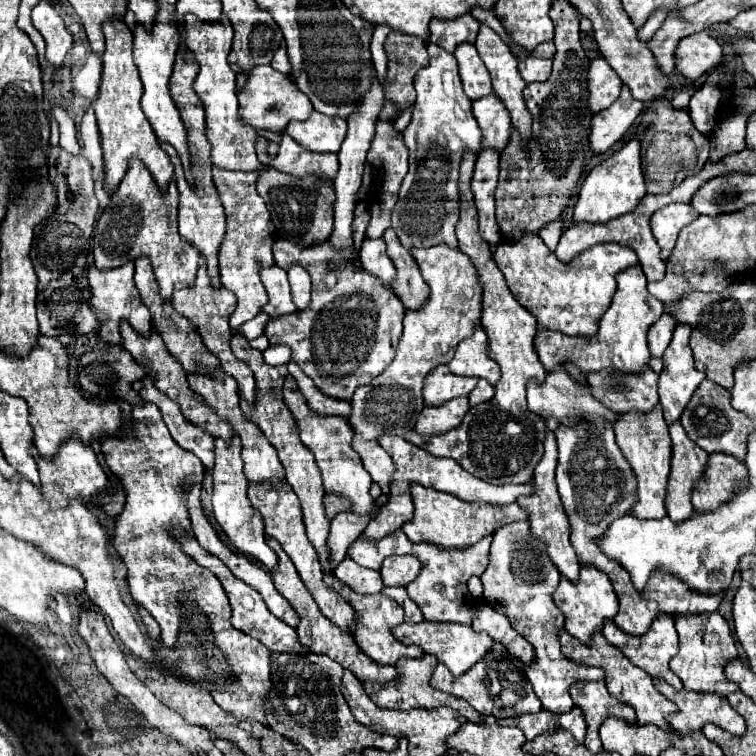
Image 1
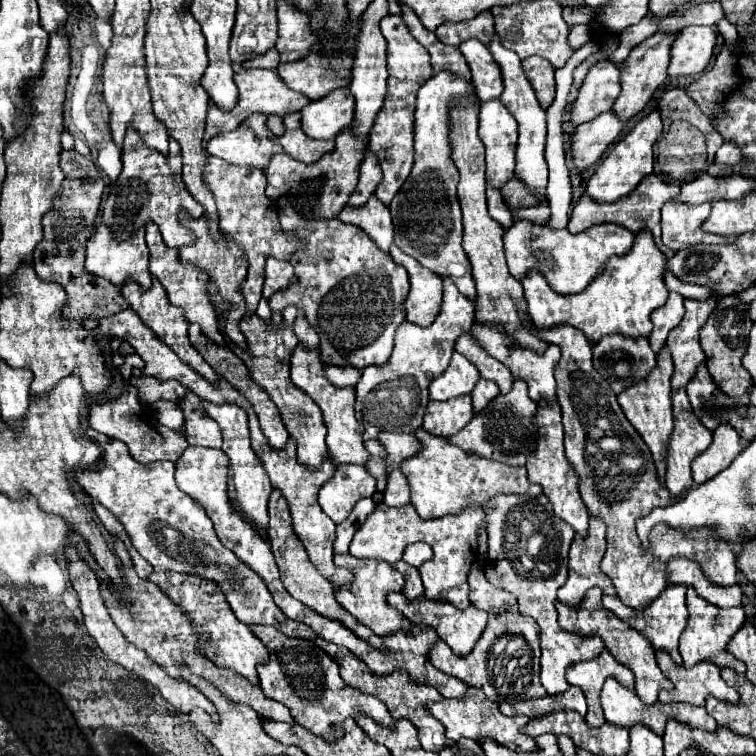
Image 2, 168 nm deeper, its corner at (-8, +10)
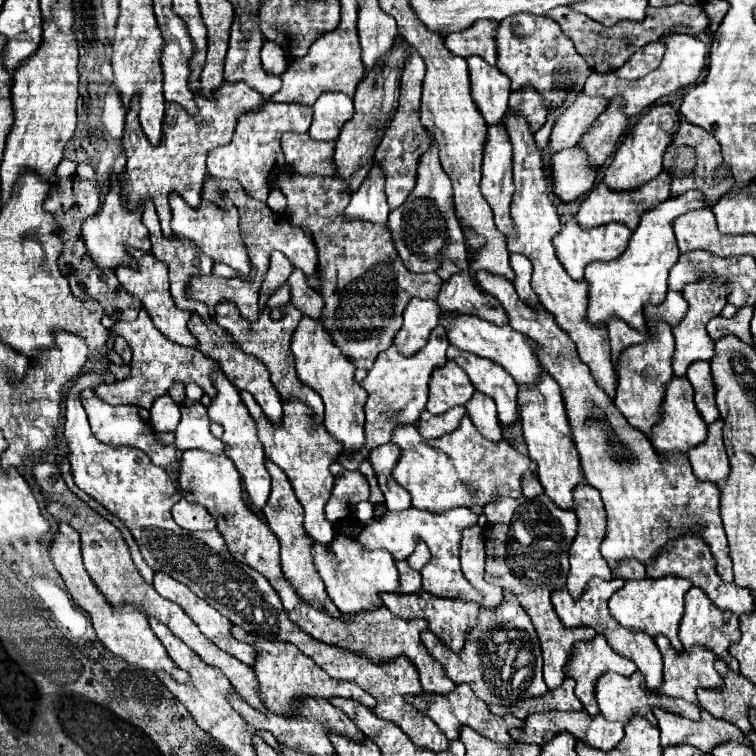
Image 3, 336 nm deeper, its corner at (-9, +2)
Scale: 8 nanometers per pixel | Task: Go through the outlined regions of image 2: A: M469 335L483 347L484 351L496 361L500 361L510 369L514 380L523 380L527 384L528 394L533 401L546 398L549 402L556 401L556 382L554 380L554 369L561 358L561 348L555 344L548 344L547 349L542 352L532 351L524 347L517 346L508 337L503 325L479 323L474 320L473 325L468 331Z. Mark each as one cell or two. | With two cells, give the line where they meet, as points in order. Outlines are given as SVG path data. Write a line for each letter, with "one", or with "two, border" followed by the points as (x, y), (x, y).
A: one

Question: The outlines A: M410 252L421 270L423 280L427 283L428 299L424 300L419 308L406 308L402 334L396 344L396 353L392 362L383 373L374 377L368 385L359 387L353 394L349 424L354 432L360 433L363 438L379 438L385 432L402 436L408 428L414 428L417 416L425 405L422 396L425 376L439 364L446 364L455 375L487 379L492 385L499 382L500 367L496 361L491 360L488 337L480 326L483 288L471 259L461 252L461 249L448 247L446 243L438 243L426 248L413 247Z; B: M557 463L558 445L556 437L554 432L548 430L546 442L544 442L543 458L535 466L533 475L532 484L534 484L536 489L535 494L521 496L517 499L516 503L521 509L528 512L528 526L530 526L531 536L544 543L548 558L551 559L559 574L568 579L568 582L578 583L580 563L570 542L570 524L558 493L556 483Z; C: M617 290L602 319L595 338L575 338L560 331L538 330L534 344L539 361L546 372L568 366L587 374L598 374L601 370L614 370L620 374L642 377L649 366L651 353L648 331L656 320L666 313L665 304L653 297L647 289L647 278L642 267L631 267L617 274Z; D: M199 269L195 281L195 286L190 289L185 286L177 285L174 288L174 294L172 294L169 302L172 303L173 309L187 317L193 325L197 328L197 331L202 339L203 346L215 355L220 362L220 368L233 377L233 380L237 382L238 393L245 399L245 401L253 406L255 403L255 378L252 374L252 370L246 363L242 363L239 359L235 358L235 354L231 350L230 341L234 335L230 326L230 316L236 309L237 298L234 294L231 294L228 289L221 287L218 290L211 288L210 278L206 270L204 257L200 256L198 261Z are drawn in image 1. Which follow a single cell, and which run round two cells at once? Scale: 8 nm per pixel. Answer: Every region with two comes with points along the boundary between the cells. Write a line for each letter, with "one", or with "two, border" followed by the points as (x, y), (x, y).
A: two, border (479, 326), (477, 325), (471, 334), (455, 347), (451, 358), (446, 364)
B: one
C: one
D: one

